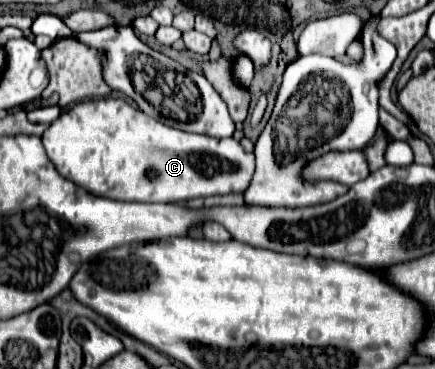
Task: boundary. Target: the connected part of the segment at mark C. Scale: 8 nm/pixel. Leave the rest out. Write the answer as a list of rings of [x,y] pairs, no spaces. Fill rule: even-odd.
[[[122,98],[78,102],[46,128],[42,142],[50,162],[64,178],[96,196],[124,202],[184,202],[200,196],[244,192],[254,172],[254,154],[244,152],[234,138],[216,140],[170,128]]]

